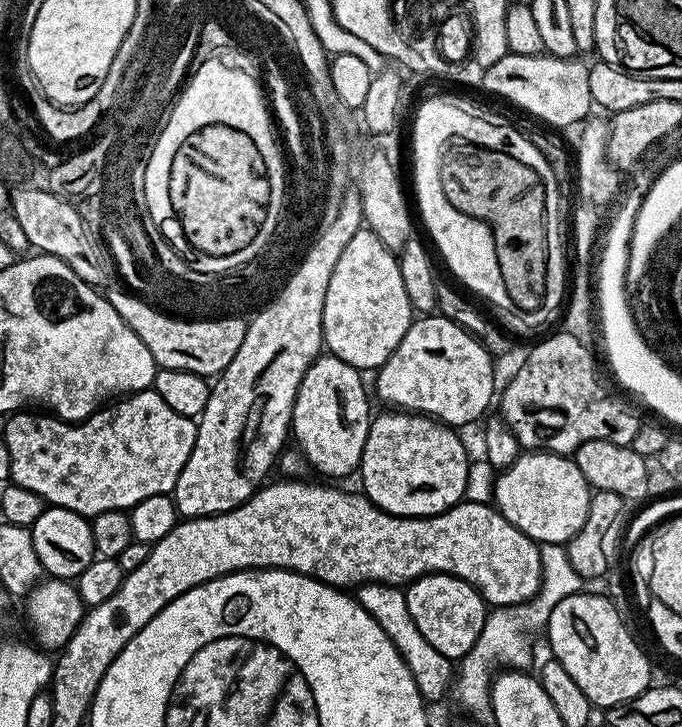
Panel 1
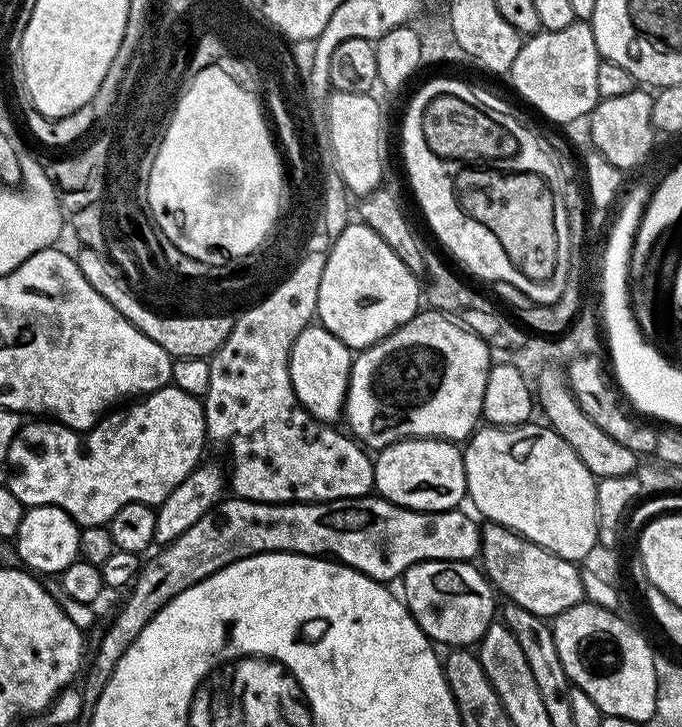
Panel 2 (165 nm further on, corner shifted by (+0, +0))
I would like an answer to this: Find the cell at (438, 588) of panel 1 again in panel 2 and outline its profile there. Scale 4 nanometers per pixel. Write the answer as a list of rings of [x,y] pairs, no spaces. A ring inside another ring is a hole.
[[[467,560],[418,562],[404,571],[403,584],[402,599],[420,629],[429,640],[440,646],[449,644],[452,650],[479,645],[494,622],[492,615],[498,612],[493,585],[475,563]]]

